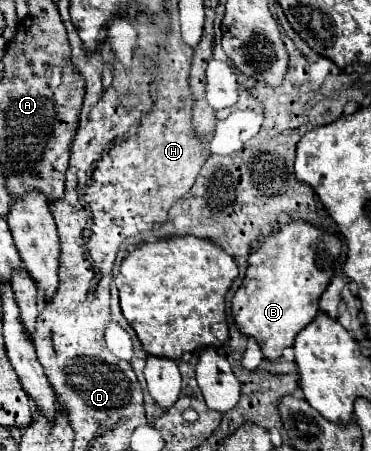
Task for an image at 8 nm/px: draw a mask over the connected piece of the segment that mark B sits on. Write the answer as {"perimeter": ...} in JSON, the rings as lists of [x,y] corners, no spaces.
{"perimeter":[[[290,221],[278,233],[268,237],[262,247],[248,257],[244,283],[232,299],[236,327],[254,337],[268,361],[276,361],[284,347],[290,347],[296,335],[318,315],[318,301],[338,267],[342,243],[332,233]]]}

